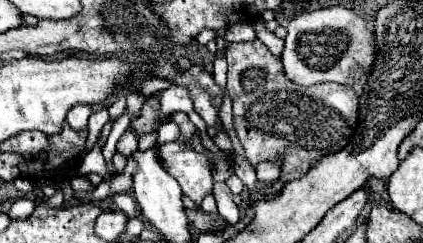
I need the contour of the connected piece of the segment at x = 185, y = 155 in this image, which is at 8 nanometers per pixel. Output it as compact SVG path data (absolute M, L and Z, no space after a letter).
M176 113L174 115L174 121L180 125L180 137L174 141L174 143L166 143L160 147L160 161L162 161L162 167L170 173L178 183L186 183L186 195L192 199L192 201L200 201L204 199L204 195L212 193L212 173L208 173L208 159L202 155L202 153L196 153L192 151L190 147L186 147L186 139L196 131L196 127L190 123L188 115L186 113Z

